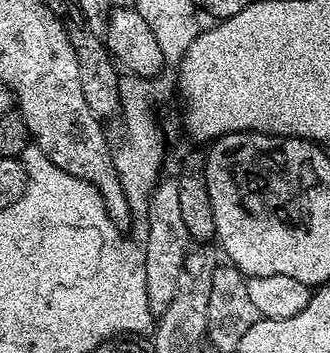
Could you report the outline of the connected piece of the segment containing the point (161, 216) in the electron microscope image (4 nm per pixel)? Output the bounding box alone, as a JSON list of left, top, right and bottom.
[143,179,193,314]

